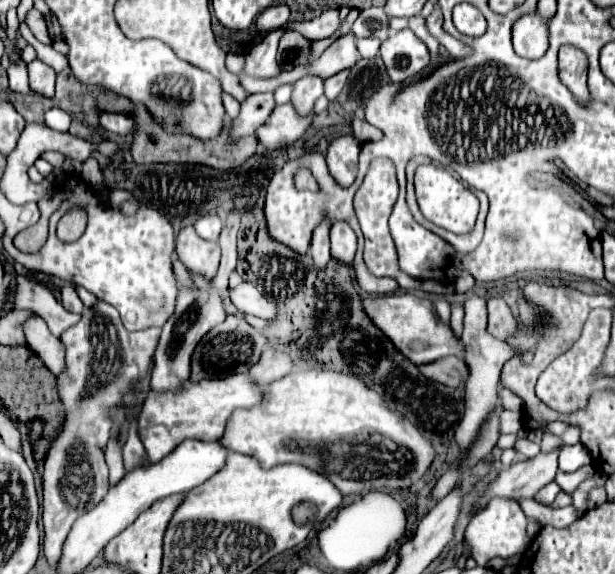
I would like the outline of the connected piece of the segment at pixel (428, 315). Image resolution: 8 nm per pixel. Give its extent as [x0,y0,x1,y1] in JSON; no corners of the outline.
[365,292,465,364]

